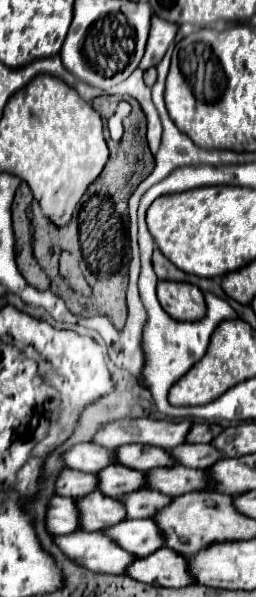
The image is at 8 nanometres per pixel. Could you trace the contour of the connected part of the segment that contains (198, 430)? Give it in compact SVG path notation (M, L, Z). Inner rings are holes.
M193 423L189 435L187 435L187 443L211 443L215 435L221 433L221 425L217 423Z

